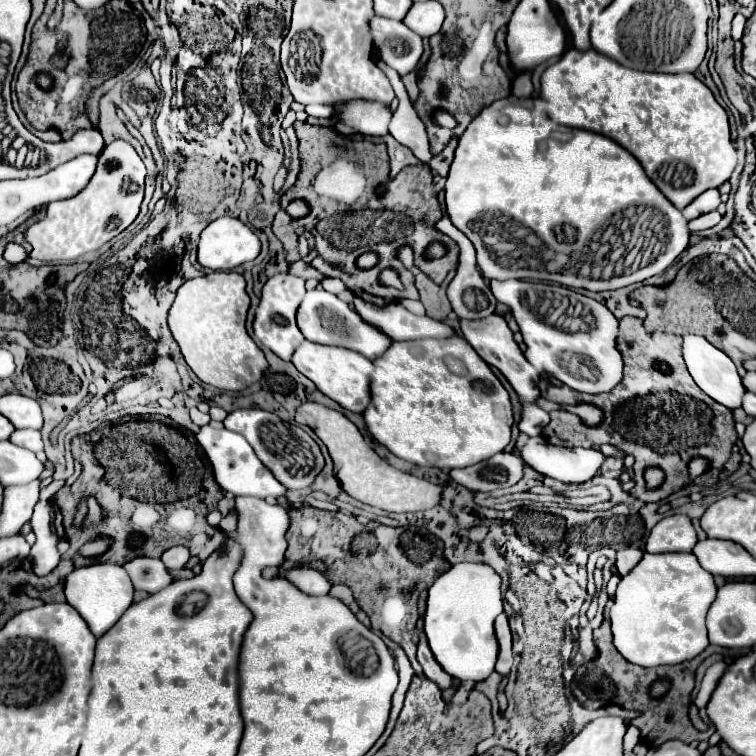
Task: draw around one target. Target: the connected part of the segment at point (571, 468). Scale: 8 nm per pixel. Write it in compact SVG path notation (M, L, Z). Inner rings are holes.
M543 435L527 441L527 445L519 449L519 455L535 471L553 477L557 481L565 479L563 483L585 483L597 473L597 469L605 461L605 455L601 455L601 451L597 449L555 447L549 445ZM553 453L559 457L553 457Z

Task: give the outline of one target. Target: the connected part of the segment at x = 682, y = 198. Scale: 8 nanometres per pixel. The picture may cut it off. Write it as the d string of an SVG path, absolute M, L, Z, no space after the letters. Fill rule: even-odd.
M569 49L561 55L561 59L557 63L549 65L541 73L539 97L547 103L547 113L555 123L605 135L605 137L617 141L621 147L625 147L641 163L647 177L657 185L657 189L677 209L683 209L685 205L689 205L703 191L725 183L737 165L737 151L729 137L727 113L715 101L709 87L705 83L701 83L693 73L667 75L667 73L633 71L593 49L589 49L589 51ZM673 161L685 163L687 169L693 173L693 179L685 189L673 189L669 183L659 179L657 171L663 165L669 165Z

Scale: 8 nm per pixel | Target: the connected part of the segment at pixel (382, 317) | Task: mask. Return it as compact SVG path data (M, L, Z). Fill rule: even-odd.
M355 297L355 309L357 313L373 325L379 325L383 333L387 333L393 341L409 341L409 339L447 339L451 335L455 335L453 327L449 327L443 321L435 321L431 317L417 317L413 313L409 313L407 309L403 309L397 303L389 303L389 305L373 305L363 301L361 297Z

